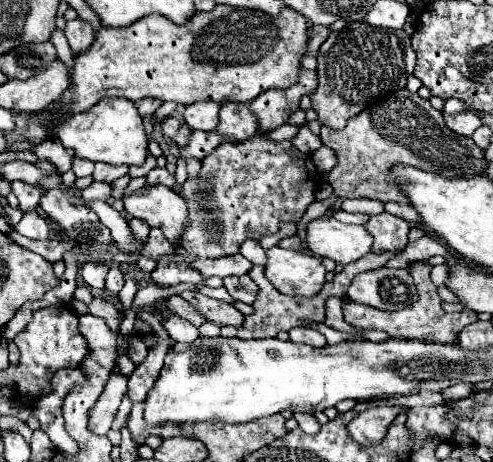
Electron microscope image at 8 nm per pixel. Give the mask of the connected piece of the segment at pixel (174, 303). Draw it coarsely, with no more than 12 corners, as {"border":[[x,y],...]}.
{"border":[[179,295],[167,299],[171,313],[193,321],[197,327],[205,323],[191,303]]}

